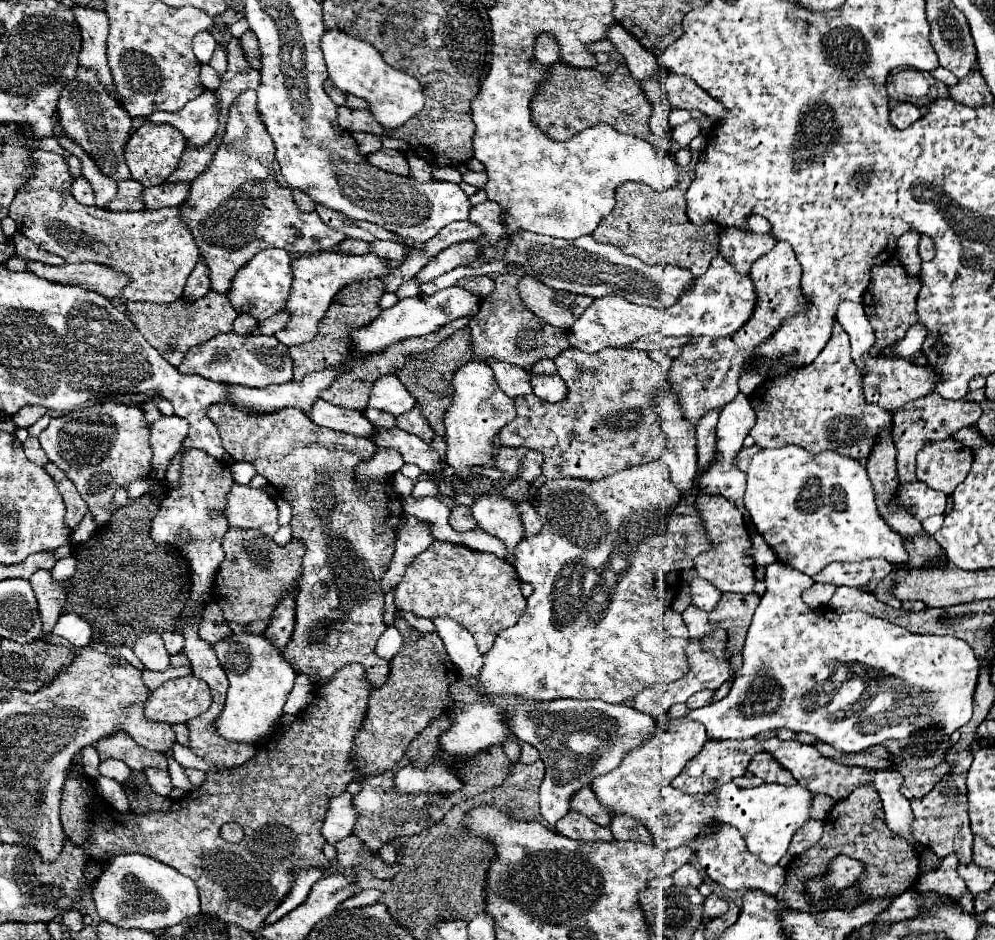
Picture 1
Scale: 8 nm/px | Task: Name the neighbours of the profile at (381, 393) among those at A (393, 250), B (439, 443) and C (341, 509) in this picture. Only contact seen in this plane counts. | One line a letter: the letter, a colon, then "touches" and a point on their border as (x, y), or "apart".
A: apart
B: touches (407, 412)
C: apart

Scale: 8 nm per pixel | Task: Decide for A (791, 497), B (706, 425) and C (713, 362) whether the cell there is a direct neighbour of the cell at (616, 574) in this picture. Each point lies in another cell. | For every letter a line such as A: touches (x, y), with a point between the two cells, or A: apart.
A: touches (744, 492)
B: touches (715, 442)
C: touches (731, 400)

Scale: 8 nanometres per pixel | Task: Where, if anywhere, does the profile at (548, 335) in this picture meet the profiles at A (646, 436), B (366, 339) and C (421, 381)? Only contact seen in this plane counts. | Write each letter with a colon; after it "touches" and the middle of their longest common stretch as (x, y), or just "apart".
A: touches (561, 352)
B: touches (478, 309)
C: touches (469, 342)

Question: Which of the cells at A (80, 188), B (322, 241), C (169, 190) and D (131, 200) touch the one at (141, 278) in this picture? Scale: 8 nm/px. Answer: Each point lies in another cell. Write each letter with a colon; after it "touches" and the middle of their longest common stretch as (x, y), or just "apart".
A: touches (76, 199)
B: touches (190, 231)
C: touches (161, 208)
D: touches (123, 210)

